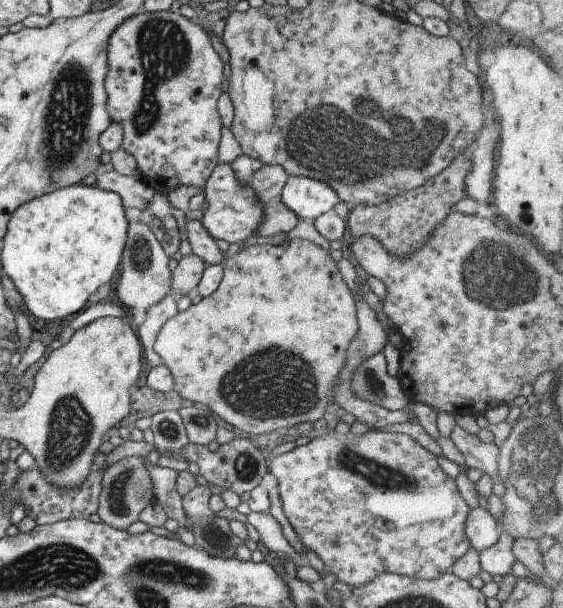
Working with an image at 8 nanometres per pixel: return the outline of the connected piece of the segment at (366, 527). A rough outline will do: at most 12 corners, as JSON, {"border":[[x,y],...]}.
{"border":[[406,434],[263,451],[335,580],[435,580],[471,509]]}

